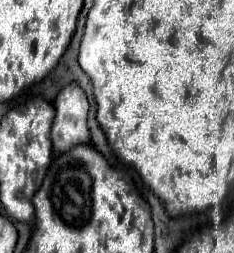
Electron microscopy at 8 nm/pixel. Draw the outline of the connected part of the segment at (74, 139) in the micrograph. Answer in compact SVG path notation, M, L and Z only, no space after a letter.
M68 84L56 98L56 118L52 126L52 146L56 152L64 154L66 150L88 144L88 100L84 90L78 84Z

